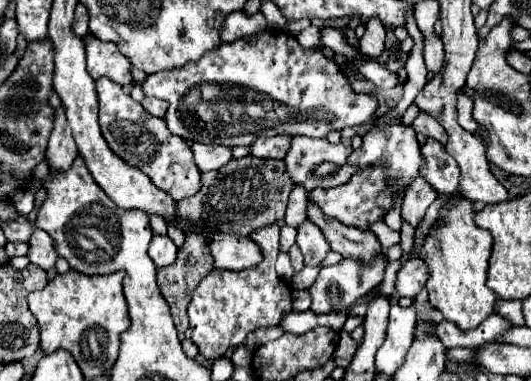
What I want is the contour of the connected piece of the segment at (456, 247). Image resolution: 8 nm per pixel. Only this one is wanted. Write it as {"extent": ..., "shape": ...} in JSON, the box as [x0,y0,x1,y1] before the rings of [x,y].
{"extent":[422,198,498,330],"shape":[[[452,198],[448,206],[440,210],[440,222],[422,246],[426,256],[424,260],[430,266],[430,280],[426,284],[430,304],[432,308],[440,310],[446,320],[452,320],[460,330],[478,328],[494,312],[498,296],[486,286],[490,248],[492,236],[486,230],[476,228],[472,202],[454,202]]]}

